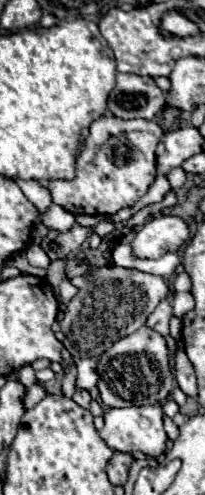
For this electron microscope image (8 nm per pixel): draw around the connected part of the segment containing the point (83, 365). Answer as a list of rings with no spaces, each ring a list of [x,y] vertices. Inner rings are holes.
[[[92,358],[86,360],[78,360],[78,378],[76,378],[76,388],[82,390],[90,390],[94,388],[98,382],[98,374],[96,374],[96,362]]]

